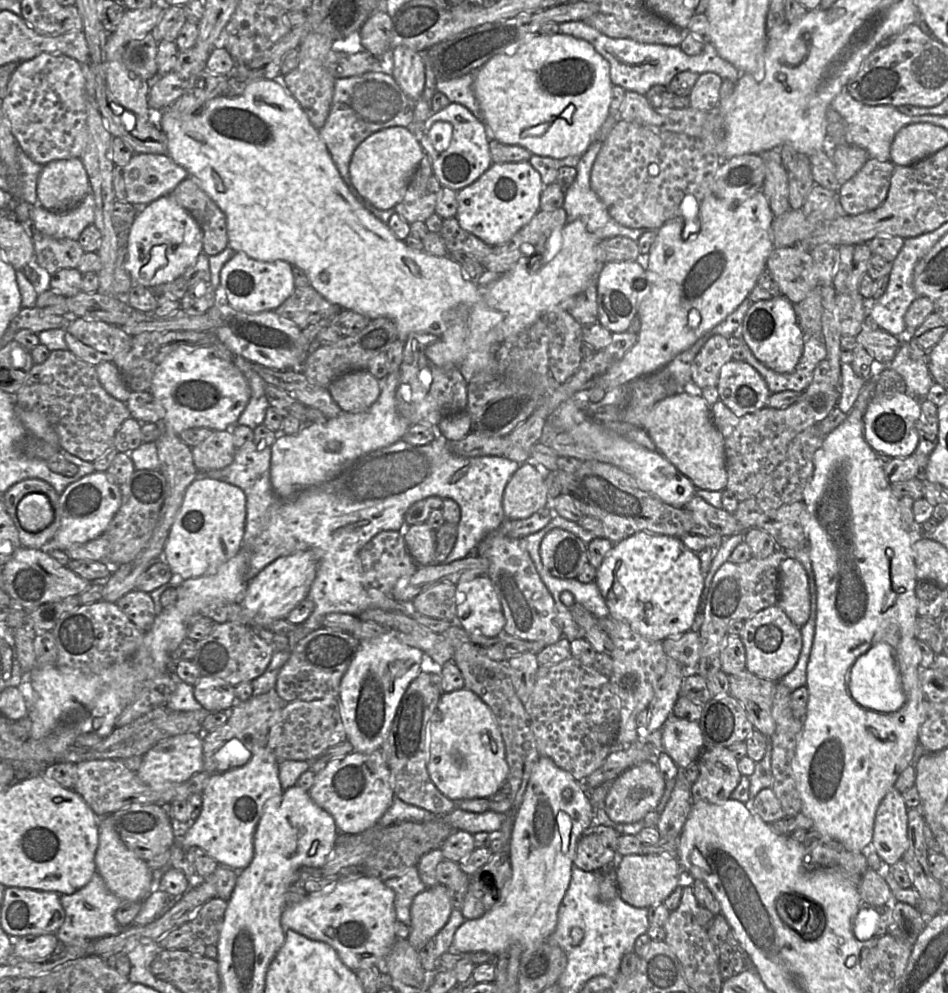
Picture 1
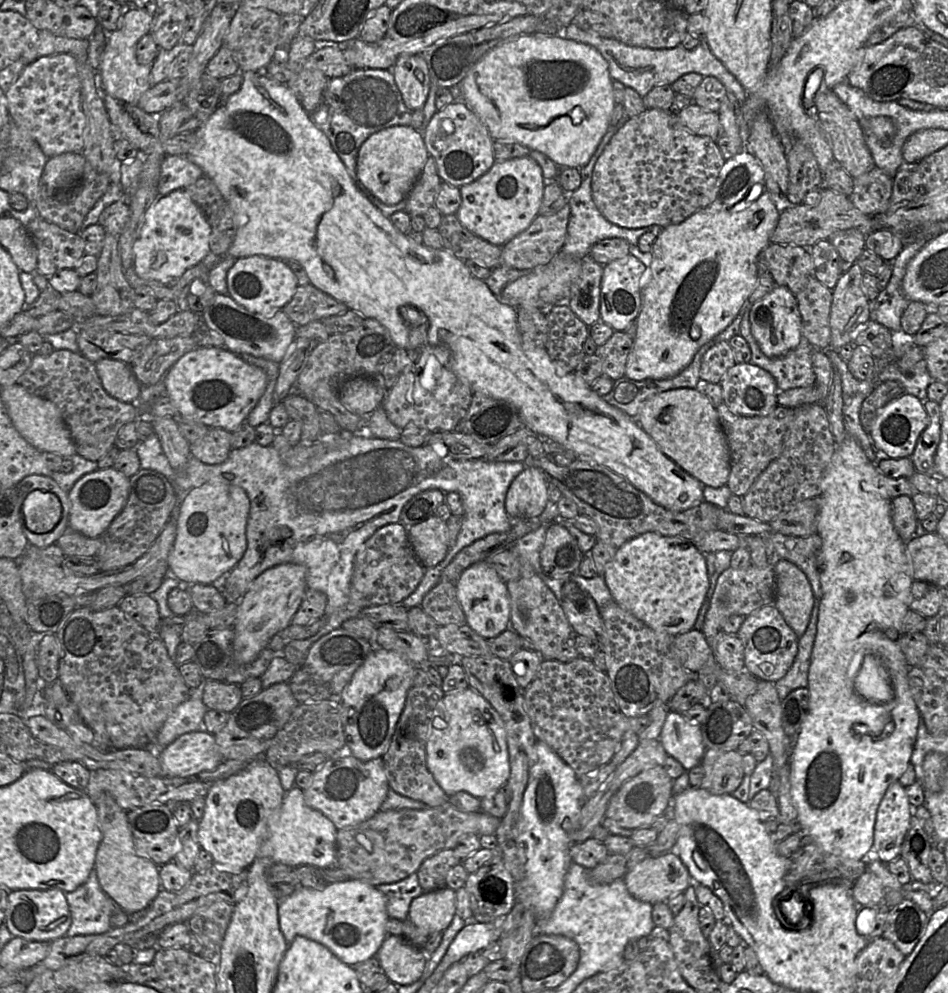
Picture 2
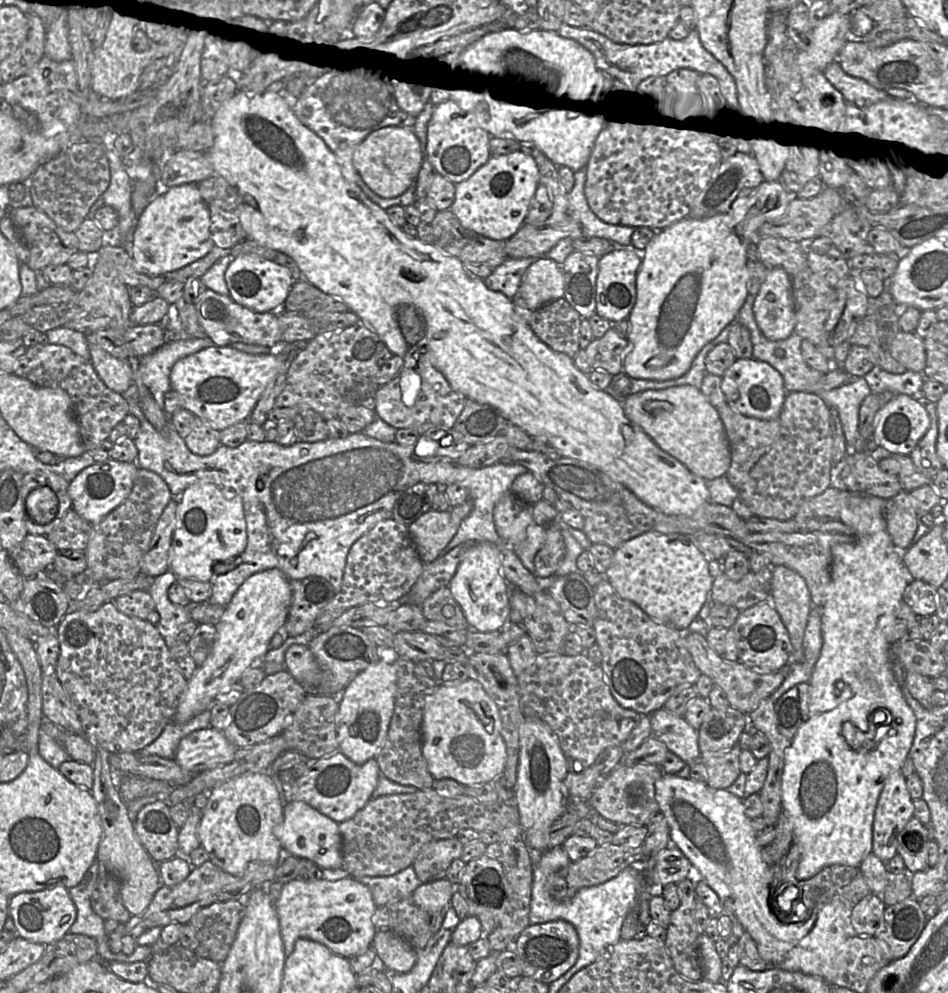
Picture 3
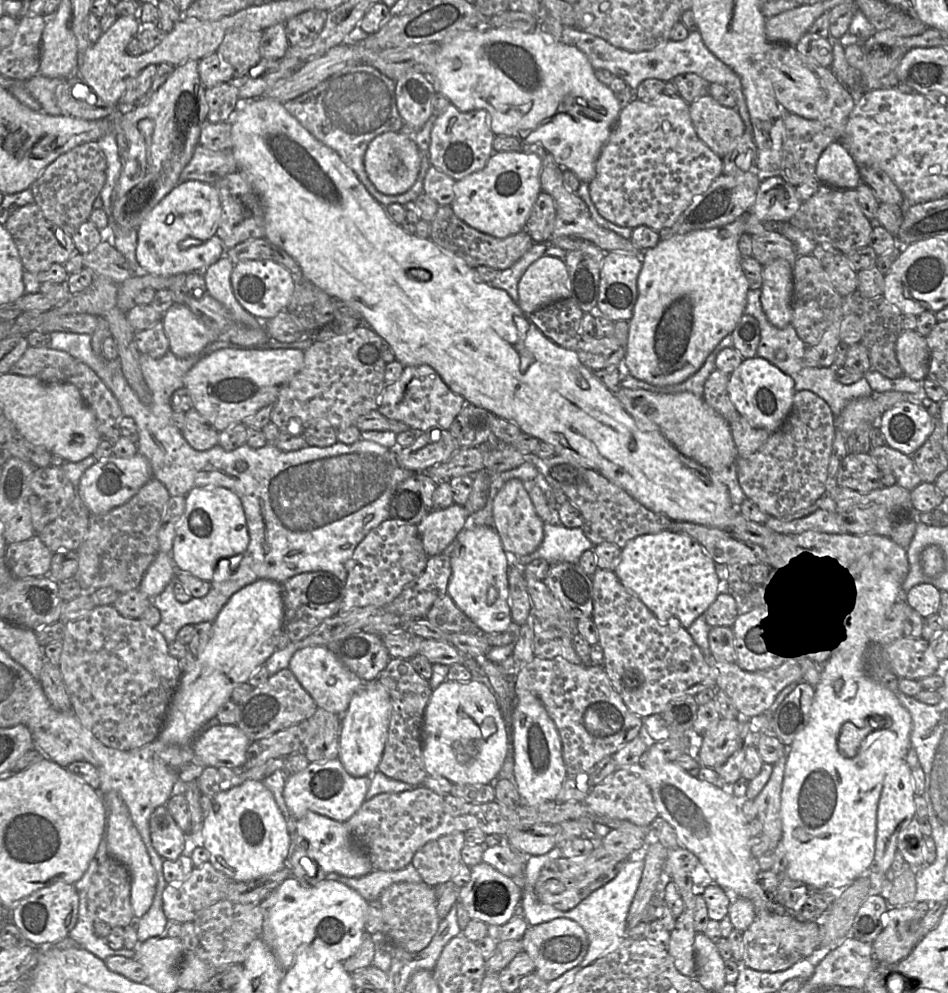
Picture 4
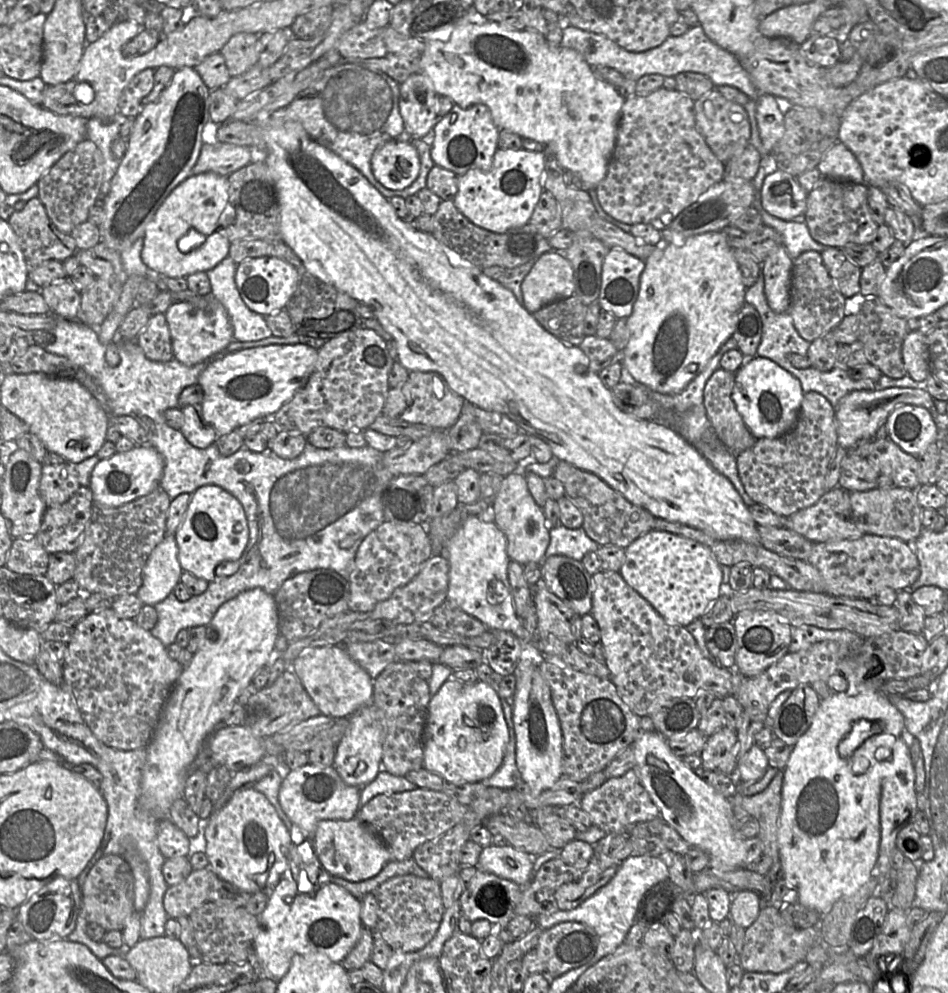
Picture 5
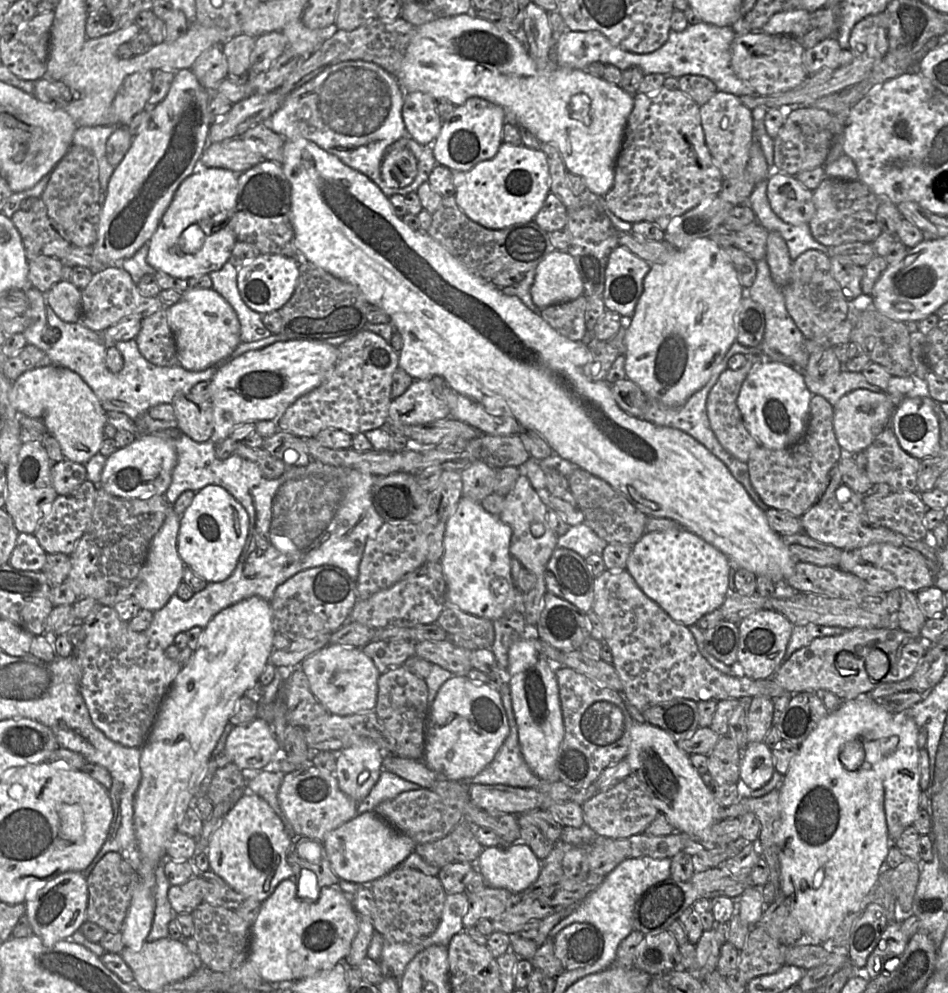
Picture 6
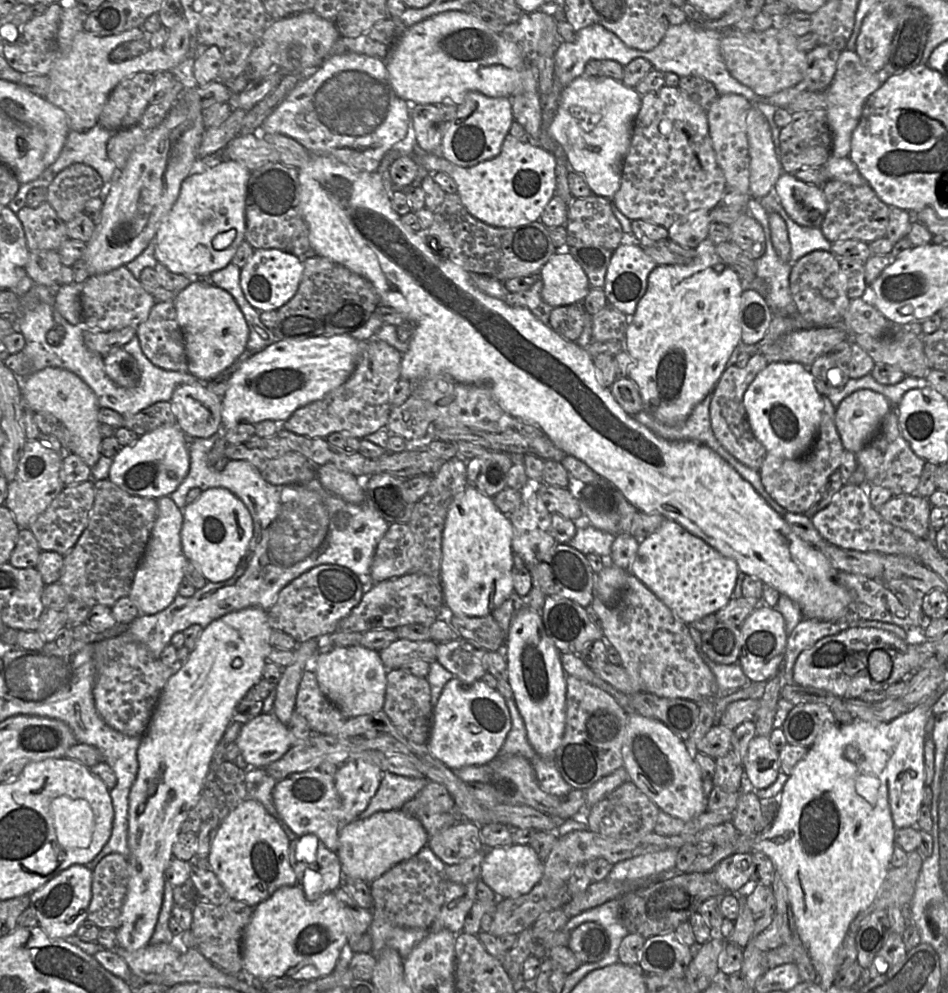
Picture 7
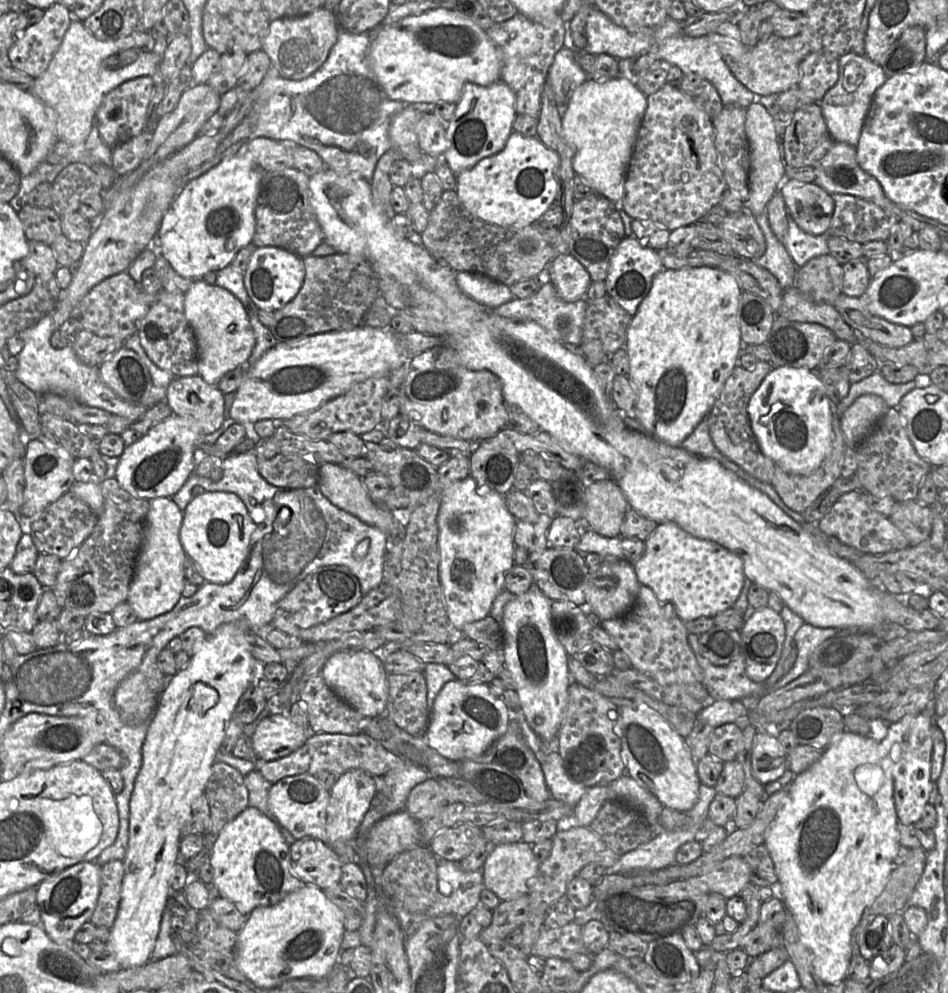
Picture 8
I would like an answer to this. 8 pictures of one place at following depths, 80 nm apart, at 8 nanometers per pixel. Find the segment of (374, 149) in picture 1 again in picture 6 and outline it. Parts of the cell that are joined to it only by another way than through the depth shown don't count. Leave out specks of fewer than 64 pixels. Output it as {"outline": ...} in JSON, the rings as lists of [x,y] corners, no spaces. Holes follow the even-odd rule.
{"outline":[[[408,148],[395,149],[385,154],[381,162],[381,177],[391,188],[410,185],[417,176],[417,172],[416,157]]]}

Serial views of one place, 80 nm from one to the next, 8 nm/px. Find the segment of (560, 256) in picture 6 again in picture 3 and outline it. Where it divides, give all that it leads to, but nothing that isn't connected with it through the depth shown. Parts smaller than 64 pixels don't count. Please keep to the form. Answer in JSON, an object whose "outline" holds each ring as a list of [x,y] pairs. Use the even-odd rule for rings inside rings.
{"outline":[[[548,257],[539,258],[524,273],[518,291],[527,308],[537,310],[565,294],[562,266]]]}

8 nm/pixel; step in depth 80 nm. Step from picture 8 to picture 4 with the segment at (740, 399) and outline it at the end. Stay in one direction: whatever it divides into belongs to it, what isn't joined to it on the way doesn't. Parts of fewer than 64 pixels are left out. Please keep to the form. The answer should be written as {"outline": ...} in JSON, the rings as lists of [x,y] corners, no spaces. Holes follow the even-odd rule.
{"outline":[[[715,369],[711,372],[704,385],[704,401],[721,414],[727,422],[740,417],[740,413],[730,400],[727,386],[729,375]]]}

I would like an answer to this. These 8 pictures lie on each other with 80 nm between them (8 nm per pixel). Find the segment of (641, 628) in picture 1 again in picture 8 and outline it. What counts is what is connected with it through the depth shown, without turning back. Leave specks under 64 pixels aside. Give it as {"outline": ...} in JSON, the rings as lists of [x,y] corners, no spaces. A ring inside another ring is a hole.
{"outline":[[[673,522],[659,523],[644,542],[643,554],[633,562],[637,579],[640,584],[649,587],[660,602],[672,604],[683,622],[700,617],[713,618],[734,606],[746,579],[743,561],[736,553],[715,542],[694,537]]]}

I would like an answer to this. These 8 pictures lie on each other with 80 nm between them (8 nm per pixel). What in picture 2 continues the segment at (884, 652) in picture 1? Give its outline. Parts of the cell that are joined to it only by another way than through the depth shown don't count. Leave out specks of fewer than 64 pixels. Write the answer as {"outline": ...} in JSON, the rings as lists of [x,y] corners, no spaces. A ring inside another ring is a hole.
{"outline":[[[873,654],[864,657],[854,688],[860,697],[870,702],[888,703],[894,699],[894,689],[886,669]]]}

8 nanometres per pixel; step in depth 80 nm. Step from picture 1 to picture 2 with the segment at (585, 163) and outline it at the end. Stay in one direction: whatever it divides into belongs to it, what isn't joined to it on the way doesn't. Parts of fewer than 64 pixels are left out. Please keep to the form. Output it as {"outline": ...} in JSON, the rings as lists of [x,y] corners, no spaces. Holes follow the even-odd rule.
{"outline":[[[624,115],[619,123],[614,128],[609,128],[605,136],[603,137],[601,143],[599,144],[594,155],[588,162],[586,166],[580,169],[581,175],[581,185],[573,193],[568,194],[568,202],[571,209],[570,218],[568,223],[568,234],[566,242],[562,248],[562,252],[568,257],[573,259],[583,259],[586,256],[589,256],[591,247],[605,239],[610,238],[621,238],[626,240],[631,246],[636,247],[638,245],[639,238],[645,233],[650,231],[649,227],[639,228],[639,229],[628,229],[617,226],[609,222],[598,210],[596,204],[594,203],[592,197],[592,173],[593,169],[597,163],[597,160],[603,153],[605,147],[618,131],[618,129],[623,126],[630,118],[627,115]]]}

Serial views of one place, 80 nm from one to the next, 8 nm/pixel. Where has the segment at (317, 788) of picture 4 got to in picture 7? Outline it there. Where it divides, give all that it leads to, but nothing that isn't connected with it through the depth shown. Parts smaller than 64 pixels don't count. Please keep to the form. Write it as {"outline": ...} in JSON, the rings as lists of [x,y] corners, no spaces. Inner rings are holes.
{"outline":[[[317,769],[291,774],[277,781],[273,800],[278,814],[297,837],[315,835],[329,850],[337,851],[339,833],[346,823],[342,821],[342,805],[333,778]]]}

